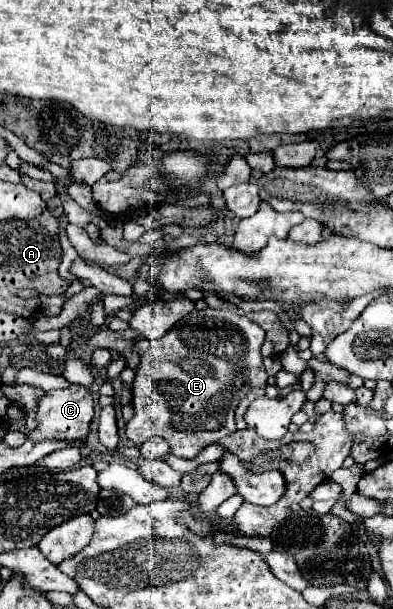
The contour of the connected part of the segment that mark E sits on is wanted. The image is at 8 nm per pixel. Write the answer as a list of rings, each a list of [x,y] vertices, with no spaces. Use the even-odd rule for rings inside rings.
[[[192,310],[186,314],[168,334],[158,340],[136,338],[134,350],[140,352],[140,366],[136,370],[136,378],[132,384],[132,406],[134,416],[126,424],[126,436],[134,444],[142,444],[148,438],[160,436],[170,442],[172,454],[182,458],[194,458],[202,448],[228,436],[236,430],[234,424],[234,410],[238,402],[256,386],[266,386],[266,372],[262,364],[260,348],[264,344],[264,330],[248,320],[242,314],[228,312],[228,310]]]

